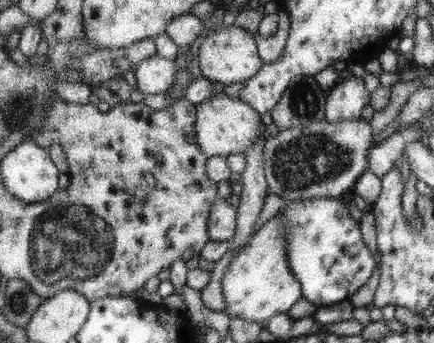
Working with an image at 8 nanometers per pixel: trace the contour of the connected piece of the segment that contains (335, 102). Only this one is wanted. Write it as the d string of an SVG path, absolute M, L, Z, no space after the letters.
M352 74L351 78L339 80L330 88L325 102L325 120L340 122L360 119L361 112L370 104L371 94L366 89L363 78Z

